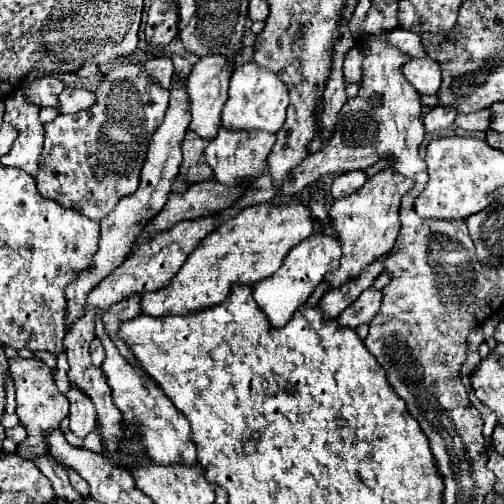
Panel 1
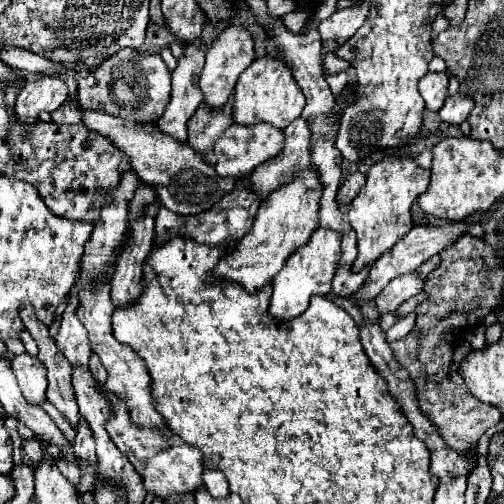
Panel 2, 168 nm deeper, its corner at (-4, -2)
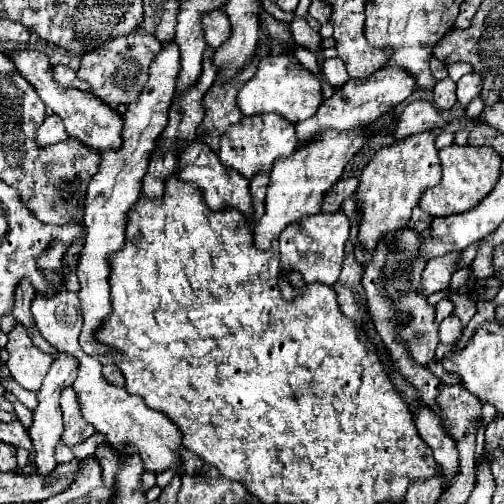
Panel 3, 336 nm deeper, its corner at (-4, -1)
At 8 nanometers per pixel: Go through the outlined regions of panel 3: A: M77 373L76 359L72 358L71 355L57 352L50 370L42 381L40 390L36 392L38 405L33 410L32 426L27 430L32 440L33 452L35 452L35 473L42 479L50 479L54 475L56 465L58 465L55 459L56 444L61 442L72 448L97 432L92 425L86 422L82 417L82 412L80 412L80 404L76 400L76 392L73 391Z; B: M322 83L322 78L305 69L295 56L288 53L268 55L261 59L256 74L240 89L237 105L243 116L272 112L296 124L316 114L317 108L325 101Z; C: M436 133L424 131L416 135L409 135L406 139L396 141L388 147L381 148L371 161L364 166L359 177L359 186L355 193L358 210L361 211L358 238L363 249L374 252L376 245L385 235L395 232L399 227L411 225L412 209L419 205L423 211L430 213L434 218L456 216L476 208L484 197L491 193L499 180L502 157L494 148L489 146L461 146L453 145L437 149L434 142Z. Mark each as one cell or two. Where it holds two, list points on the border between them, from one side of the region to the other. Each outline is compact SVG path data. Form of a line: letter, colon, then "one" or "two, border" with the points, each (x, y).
A: two, border (72, 388), (68, 386), (59, 396), (60, 415), (62, 417), (61, 441)
B: one
C: two, border (439, 149), (440, 180), (419, 197), (419, 204)

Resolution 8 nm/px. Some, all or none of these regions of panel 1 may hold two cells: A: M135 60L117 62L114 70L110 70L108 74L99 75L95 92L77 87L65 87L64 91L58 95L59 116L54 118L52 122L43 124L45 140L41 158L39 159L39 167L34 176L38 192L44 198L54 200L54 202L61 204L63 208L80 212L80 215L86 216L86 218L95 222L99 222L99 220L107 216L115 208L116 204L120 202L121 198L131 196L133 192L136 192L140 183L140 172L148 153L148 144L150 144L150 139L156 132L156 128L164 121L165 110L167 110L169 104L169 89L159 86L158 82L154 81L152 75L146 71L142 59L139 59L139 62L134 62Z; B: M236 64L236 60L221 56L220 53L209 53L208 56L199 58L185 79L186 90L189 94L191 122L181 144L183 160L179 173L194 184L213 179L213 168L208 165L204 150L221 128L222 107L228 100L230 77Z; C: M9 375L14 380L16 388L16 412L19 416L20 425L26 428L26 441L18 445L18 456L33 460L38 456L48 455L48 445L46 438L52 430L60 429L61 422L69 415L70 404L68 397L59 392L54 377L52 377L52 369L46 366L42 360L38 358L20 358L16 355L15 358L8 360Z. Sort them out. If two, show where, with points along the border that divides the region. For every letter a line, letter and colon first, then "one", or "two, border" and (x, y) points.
A: two, border (94, 92), (94, 100), (86, 109), (75, 113), (59, 115)
B: two, border (188, 129), (199, 135), (210, 140)
C: one

